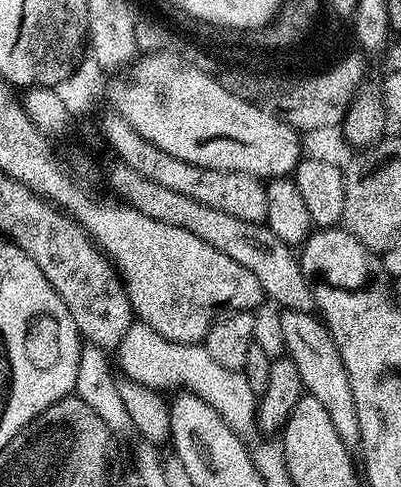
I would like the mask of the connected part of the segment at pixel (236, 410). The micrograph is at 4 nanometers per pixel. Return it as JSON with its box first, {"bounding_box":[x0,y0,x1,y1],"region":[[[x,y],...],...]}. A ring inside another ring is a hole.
{"bounding_box":[116,321,259,435],"region":[[[135,321],[134,325],[128,328],[128,332],[124,332],[124,340],[120,340],[116,348],[117,354],[117,369],[122,369],[121,373],[136,384],[144,384],[159,392],[174,390],[173,392],[182,391],[200,396],[212,408],[218,410],[218,415],[238,435],[255,433],[259,395],[252,392],[252,384],[248,384],[242,371],[224,368],[217,360],[212,360],[212,355],[207,352],[205,345],[173,342],[160,336],[156,328]]]}

